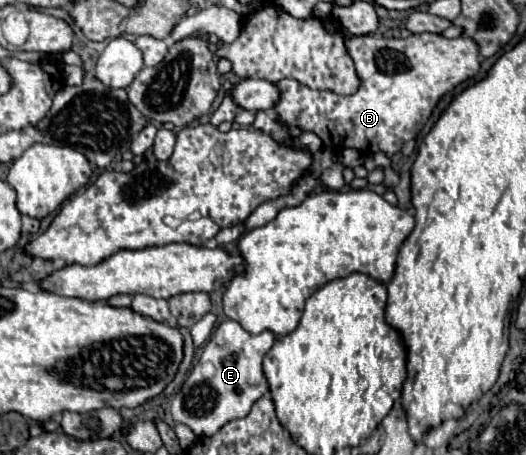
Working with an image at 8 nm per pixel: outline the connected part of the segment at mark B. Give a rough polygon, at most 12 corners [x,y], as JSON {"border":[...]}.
{"border":[[348,37],[360,89],[294,79],[274,113],[392,157],[480,71],[470,37]]}

